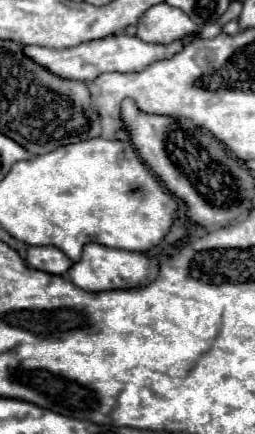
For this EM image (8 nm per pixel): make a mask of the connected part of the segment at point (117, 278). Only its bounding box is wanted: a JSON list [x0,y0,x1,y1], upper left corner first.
[66,242,158,292]

